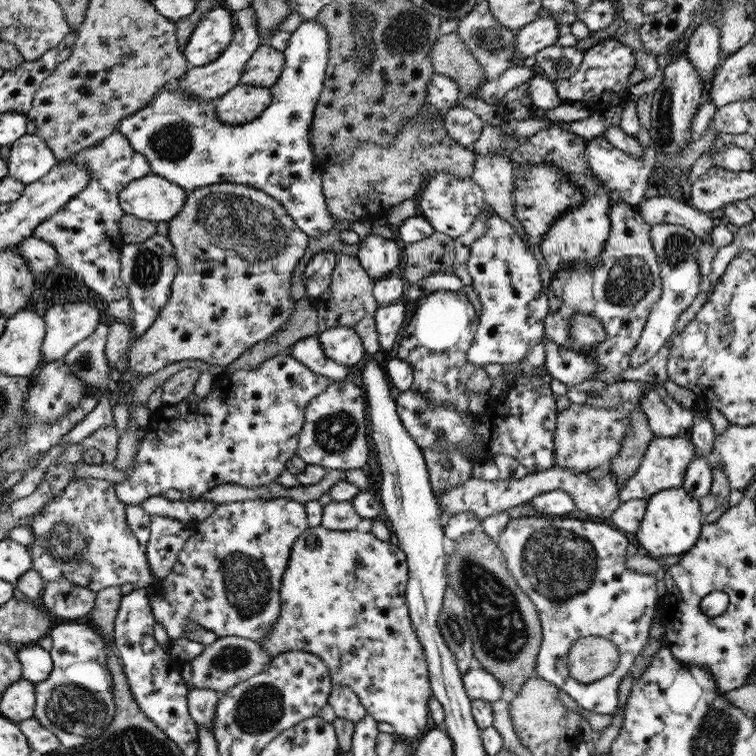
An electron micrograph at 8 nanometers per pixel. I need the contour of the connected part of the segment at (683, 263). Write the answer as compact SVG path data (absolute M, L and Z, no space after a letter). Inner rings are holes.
M678 223L656 224L651 227L651 243L661 270L662 294L648 315L640 339L630 351L629 367L636 369L658 354L658 350L674 334L674 326L680 314L694 302L694 298L700 293L700 281L703 277L697 261L697 252L702 241L688 227Z

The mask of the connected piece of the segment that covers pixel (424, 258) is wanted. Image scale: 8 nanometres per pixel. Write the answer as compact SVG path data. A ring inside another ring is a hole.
M435 231L424 240L406 244L406 260L404 260L404 272L401 277L407 284L412 284L422 280L424 277L435 273L452 272L456 260L455 239Z

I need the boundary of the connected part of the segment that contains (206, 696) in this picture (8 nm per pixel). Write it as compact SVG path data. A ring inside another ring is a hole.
M190 688L188 694L189 713L193 716L194 722L204 726L210 734L214 731L214 714L216 704L221 694L206 688Z

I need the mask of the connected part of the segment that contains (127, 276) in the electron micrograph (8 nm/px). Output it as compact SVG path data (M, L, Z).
M156 233L144 242L125 244L122 247L122 282L129 291L128 298L132 308L129 323L134 337L142 336L154 324L158 312L169 302L177 268L177 252L168 236Z

